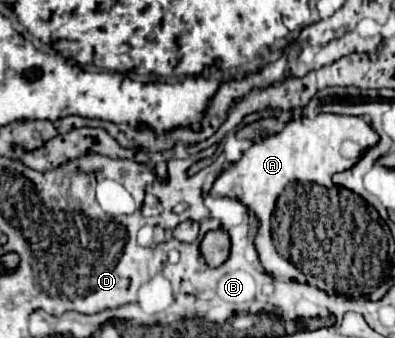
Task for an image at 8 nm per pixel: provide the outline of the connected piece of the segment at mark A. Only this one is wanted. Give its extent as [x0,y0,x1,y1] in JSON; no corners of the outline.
[210,114,378,282]

